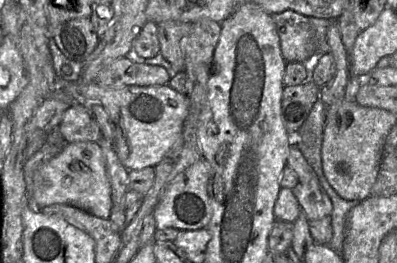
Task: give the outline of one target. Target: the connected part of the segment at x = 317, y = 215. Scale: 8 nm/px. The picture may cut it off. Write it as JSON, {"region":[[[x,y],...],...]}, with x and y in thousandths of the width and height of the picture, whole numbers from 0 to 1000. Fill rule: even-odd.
{"region":[[[791,673],[776,696],[751,692],[736,722],[761,810],[776,840],[801,837],[834,817],[834,757],[806,703],[798,673]]]}

